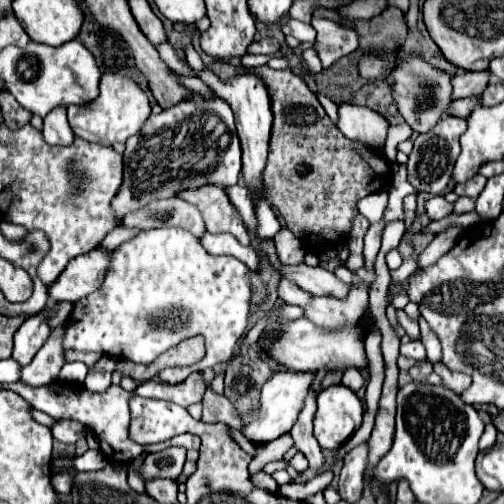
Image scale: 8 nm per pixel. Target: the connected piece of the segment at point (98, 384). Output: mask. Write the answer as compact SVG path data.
M97 372L97 374L89 374L85 378L83 384L87 390L91 392L105 392L111 386L111 374L109 372Z

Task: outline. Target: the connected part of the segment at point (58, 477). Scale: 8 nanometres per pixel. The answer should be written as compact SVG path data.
M55 474L51 478L51 486L57 494L69 494L69 482L71 482L71 476L67 474Z

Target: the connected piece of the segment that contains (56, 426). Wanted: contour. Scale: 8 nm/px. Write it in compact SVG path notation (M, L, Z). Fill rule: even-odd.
M55 420L51 426L51 434L59 442L75 444L79 438L85 436L85 428L75 420Z

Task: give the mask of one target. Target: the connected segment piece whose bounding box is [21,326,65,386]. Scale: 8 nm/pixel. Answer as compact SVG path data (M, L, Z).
M61 326L51 332L47 342L35 354L33 362L21 368L21 382L29 386L47 386L57 380L61 366L65 364L61 350Z

